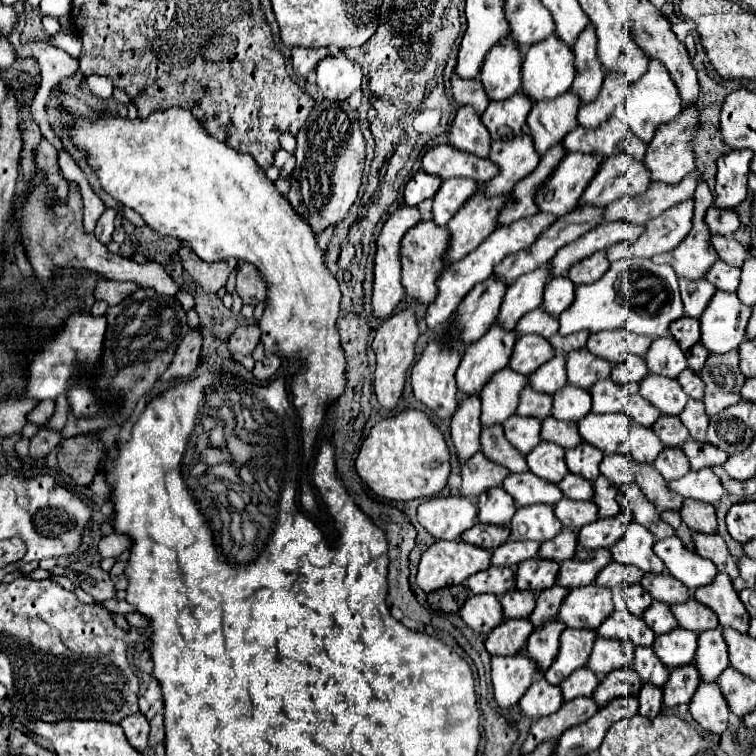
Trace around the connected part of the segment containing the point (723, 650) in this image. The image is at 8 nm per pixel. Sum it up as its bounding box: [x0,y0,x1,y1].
[695,626,729,682]

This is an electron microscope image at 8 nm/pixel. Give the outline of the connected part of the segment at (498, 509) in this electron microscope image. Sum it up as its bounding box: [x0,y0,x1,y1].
[479,486,515,526]

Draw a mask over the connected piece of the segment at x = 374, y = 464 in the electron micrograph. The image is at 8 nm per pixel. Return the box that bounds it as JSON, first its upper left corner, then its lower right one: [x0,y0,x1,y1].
[355,408,451,500]

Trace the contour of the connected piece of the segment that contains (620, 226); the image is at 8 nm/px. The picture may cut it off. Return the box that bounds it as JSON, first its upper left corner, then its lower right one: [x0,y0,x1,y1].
[551,222,645,276]

